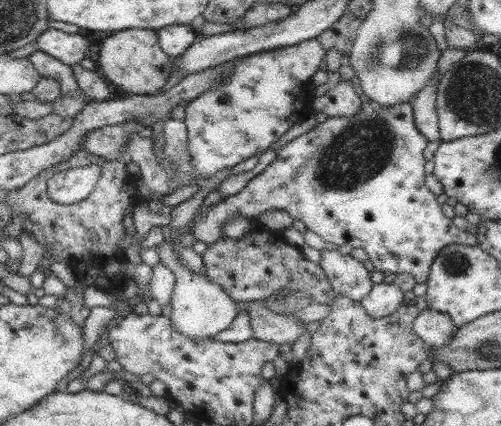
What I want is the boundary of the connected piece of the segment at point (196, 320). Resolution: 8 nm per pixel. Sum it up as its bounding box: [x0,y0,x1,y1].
[156,243,240,338]

